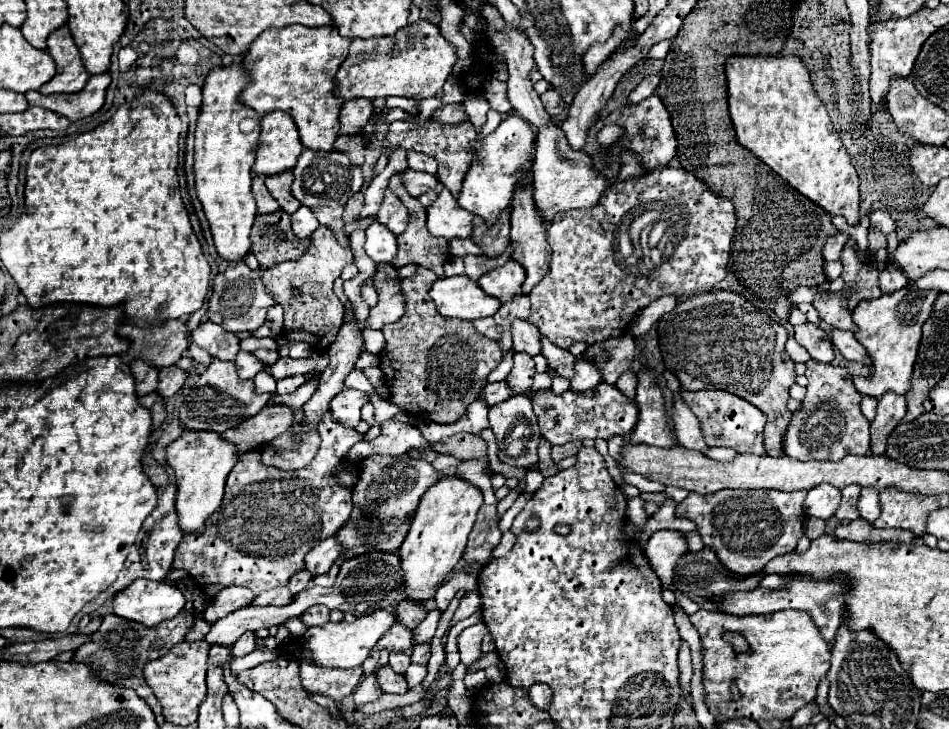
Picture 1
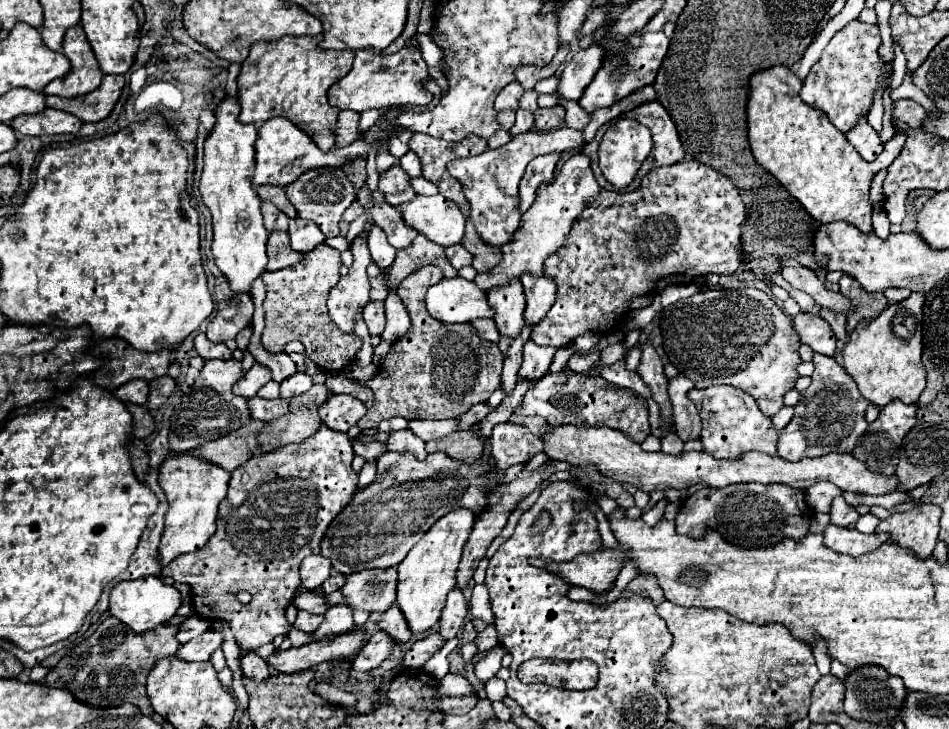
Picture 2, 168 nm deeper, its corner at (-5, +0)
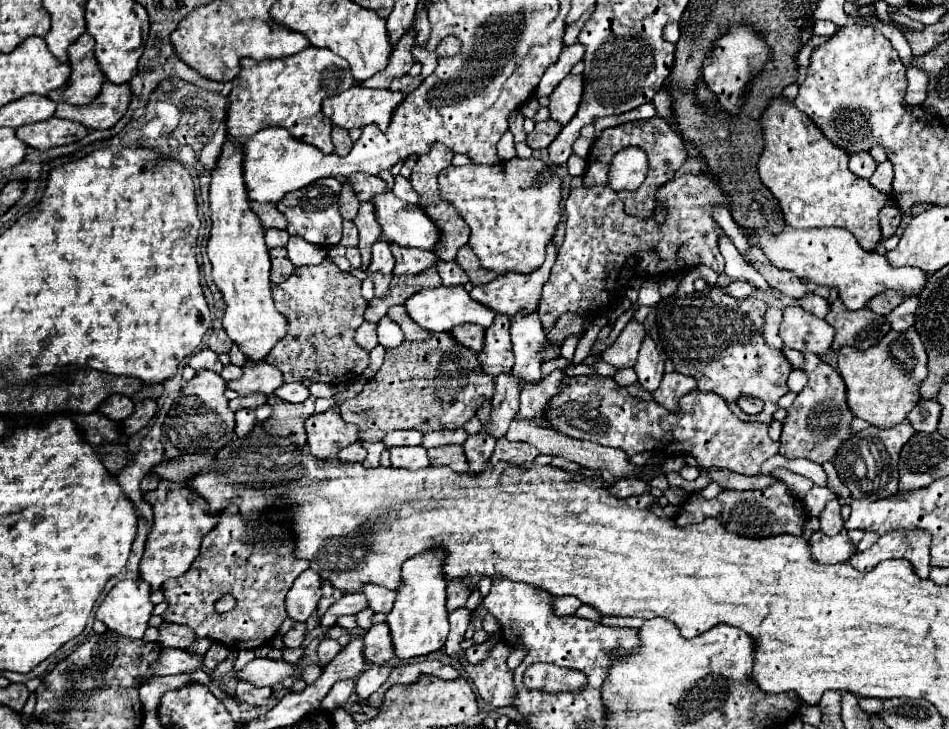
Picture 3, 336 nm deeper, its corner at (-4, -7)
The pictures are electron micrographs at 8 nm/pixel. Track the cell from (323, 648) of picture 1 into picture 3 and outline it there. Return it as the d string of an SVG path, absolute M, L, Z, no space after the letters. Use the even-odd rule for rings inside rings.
M255 658L251 660L237 680L251 680L255 686L275 686L287 678L293 678L301 668L297 664L285 660L271 660L271 658Z

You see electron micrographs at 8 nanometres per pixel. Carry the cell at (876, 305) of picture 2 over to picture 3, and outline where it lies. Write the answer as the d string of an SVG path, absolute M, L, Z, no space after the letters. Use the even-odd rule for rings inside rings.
M839 298L831 304L831 314L827 314L825 320L835 328L835 350L843 346L865 350L879 342L879 338L883 338L883 334L887 334L887 330L891 328L883 316L871 312L869 308L855 312L847 310Z

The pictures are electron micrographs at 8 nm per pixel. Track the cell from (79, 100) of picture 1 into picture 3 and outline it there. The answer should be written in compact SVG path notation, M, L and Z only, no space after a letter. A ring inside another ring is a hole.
M105 82L99 96L85 106L71 106L71 104L57 104L55 116L75 120L93 130L107 130L113 128L119 118L125 114L129 106L131 90L129 84L113 84Z

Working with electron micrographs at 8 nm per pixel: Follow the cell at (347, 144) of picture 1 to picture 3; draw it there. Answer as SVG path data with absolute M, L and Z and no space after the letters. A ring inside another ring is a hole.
M343 182L343 190L341 190L341 200L339 200L339 204L341 204L341 216L343 216L345 220L353 220L355 214L357 214L357 210L359 210L361 200L357 198L357 194L355 194L351 182Z

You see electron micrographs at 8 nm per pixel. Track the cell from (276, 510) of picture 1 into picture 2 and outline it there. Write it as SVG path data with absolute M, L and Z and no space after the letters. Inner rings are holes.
M322 425L316 435L312 435L310 439L306 439L304 443L300 445L286 445L282 449L276 449L272 453L266 453L262 457L252 457L250 461L246 461L244 465L240 465L238 469L232 471L232 479L230 479L230 485L228 485L228 495L226 499L220 503L220 511L218 511L218 529L216 533L208 539L208 543L198 549L196 553L186 553L186 555L180 555L178 559L174 559L168 567L162 569L162 575L164 577L172 577L174 581L180 581L180 583L186 583L190 585L192 589L192 603L194 603L194 613L198 617L204 617L208 621L226 621L236 637L236 643L240 649L254 649L254 647L260 647L264 643L272 643L276 635L286 635L290 631L290 625L286 621L286 607L290 605L290 599L294 595L294 591L300 587L300 563L304 561L304 557L308 555L316 555L320 553L320 541L328 529L328 525L332 523L332 519L350 503L350 499L354 497L356 493L356 483L358 483L358 475L356 471L352 469L352 459L354 459L354 451L352 451L352 441L346 433L340 433L340 431L332 431L328 429L326 425ZM236 591L248 591L252 595L252 601L248 605L242 605L236 601L234 593Z

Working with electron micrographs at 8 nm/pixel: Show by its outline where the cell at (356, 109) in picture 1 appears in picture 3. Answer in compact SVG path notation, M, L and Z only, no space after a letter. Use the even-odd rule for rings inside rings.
M335 126L333 132L331 132L331 138L333 138L333 144L335 144L335 154L339 154L339 156L345 156L353 146L353 142L349 138L349 130L345 130L345 128Z

